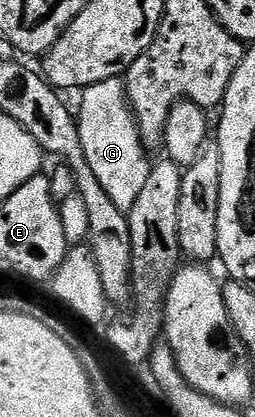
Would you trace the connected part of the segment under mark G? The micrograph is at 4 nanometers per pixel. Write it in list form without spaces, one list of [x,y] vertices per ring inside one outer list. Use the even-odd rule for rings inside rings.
[[[121,78],[106,79],[82,89],[80,96],[76,120],[86,161],[113,204],[128,212],[145,185],[152,163],[143,146],[142,129],[127,101],[126,85]]]

